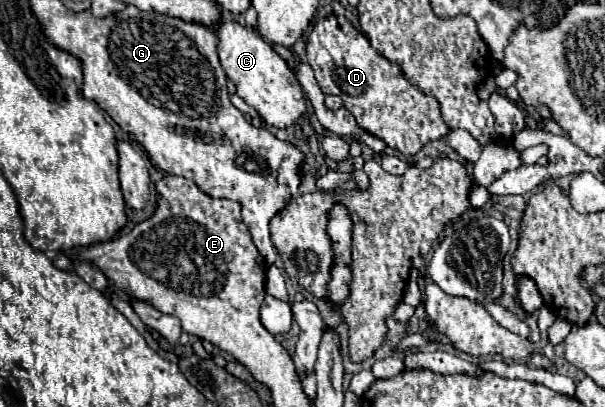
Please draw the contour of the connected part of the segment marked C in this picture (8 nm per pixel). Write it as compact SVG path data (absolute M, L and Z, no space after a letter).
M222 22L216 30L218 56L226 76L236 84L236 94L252 106L268 126L286 128L294 124L306 110L304 92L288 64L264 42L254 30L238 22Z

